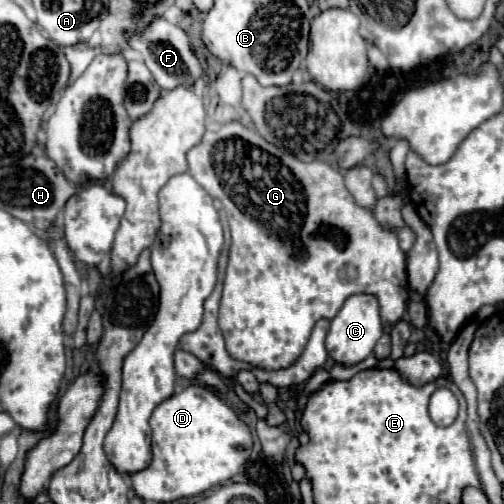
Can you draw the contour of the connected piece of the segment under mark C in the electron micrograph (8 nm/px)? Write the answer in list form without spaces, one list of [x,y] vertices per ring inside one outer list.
[[[356,294],[344,302],[342,310],[332,320],[330,332],[326,336],[326,350],[336,364],[354,366],[372,354],[374,344],[378,342],[380,336],[382,336],[382,322],[380,322],[378,300],[368,294]]]

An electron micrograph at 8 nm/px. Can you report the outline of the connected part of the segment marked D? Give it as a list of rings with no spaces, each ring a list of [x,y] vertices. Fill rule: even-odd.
[[[188,386],[182,392],[158,404],[150,416],[150,428],[152,428],[152,462],[148,468],[130,474],[132,490],[142,500],[172,502],[176,498],[202,494],[212,486],[230,480],[238,472],[238,468],[248,460],[252,450],[252,436],[246,424],[224,400],[220,400],[212,390],[204,386]]]

